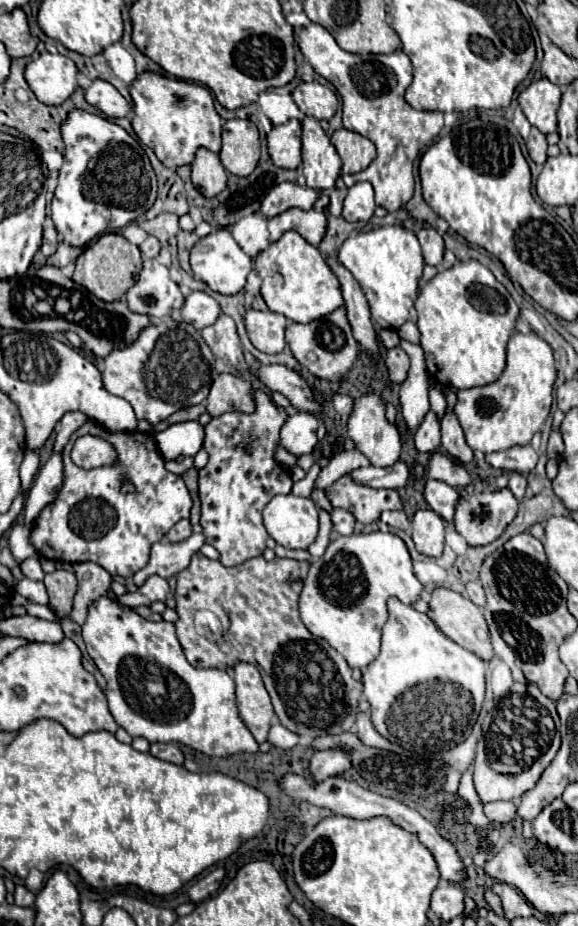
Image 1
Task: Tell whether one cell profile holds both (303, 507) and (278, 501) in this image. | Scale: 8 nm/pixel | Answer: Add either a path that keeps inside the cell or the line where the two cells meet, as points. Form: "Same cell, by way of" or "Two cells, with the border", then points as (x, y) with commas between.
Same cell, by way of (299, 504)

